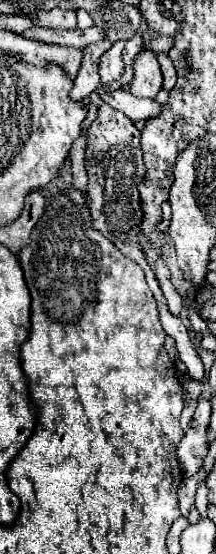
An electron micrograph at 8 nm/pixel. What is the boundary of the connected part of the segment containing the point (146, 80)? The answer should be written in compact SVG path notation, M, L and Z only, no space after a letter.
M142 51L134 59L134 81L130 93L136 97L156 97L162 91L162 71L154 51Z

